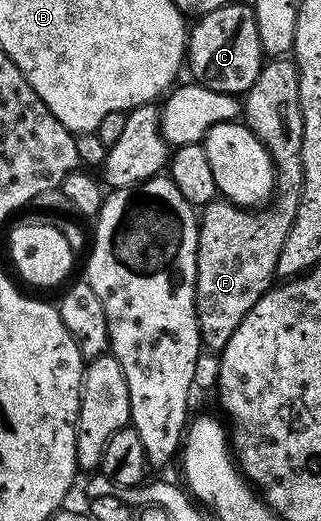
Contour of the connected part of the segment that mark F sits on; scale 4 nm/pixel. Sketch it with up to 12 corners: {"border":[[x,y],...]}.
{"border":[[271,58],[241,120],[275,163],[258,210],[198,213],[195,309],[215,354],[276,279],[303,193],[294,59]]}

